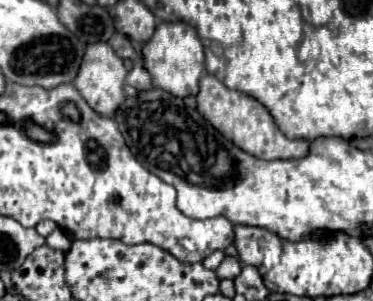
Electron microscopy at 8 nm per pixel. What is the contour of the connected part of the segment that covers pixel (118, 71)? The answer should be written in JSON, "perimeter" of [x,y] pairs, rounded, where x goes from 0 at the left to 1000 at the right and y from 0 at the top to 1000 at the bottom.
{"perimeter":[[[279,140],[279,146],[236,146],[225,173],[225,199],[214,213],[214,239],[204,246],[204,266],[193,272],[209,306],[236,332],[236,352],[257,365],[273,385],[306,385],[316,352],[332,332],[332,259],[338,259],[338,226],[327,213],[327,193],[311,186],[311,173]]]}

